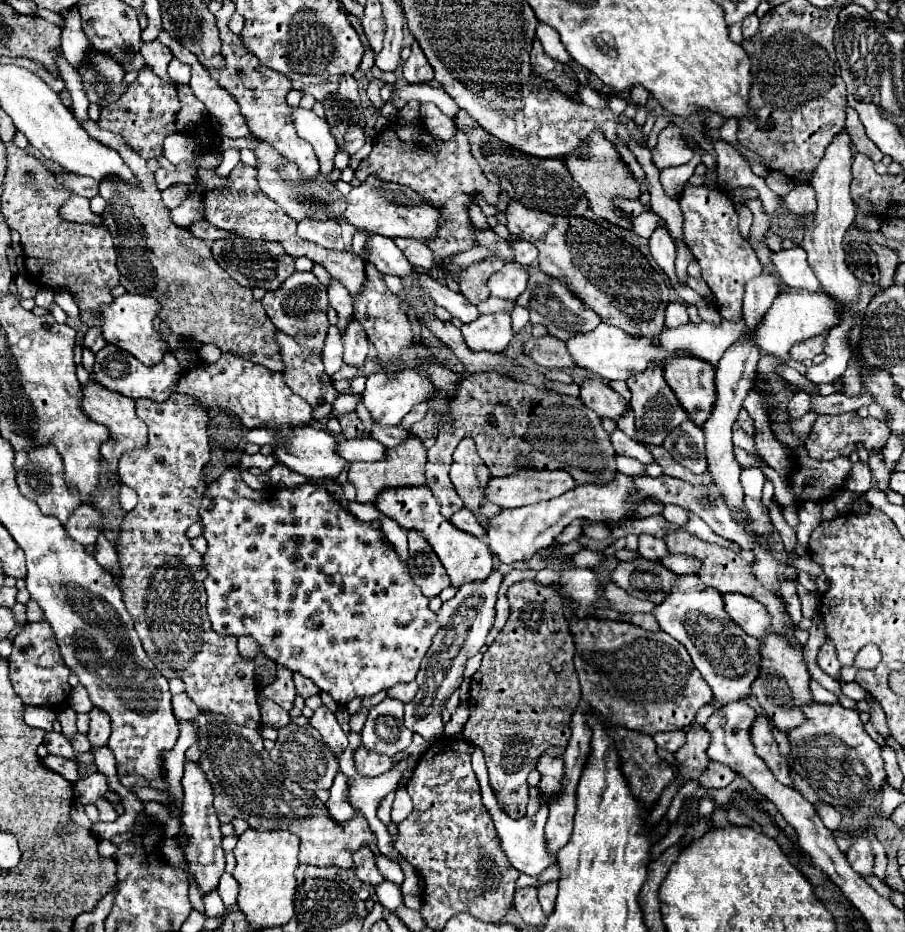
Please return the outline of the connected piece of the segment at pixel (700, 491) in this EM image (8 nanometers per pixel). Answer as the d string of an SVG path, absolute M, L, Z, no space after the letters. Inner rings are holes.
M664 474L664 476L660 476L660 478L650 478L650 476L634 478L632 486L636 486L636 490L640 490L640 494L654 496L654 498L662 500L664 504L678 504L678 506L682 506L682 508L694 512L694 514L700 516L718 536L738 542L744 550L752 550L752 546L754 546L752 538L748 538L748 534L744 534L744 530L732 520L730 510L728 510L728 506L726 506L726 502L724 502L724 496L720 494L720 490L716 490L714 484L694 486L694 484L690 484L690 482L682 482L682 480L676 480L676 478Z

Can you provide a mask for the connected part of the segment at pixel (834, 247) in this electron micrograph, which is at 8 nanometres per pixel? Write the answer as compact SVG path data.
M840 132L834 136L832 144L826 148L824 158L820 160L814 178L812 178L812 188L818 194L818 210L814 212L812 224L806 228L804 238L802 238L802 248L808 254L808 264L814 270L814 274L820 280L820 286L832 294L844 308L846 312L852 308L852 304L858 300L860 286L862 282L848 270L844 262L844 250L842 250L842 238L846 230L850 228L852 220L856 218L856 208L850 196L850 182L852 182L852 148L850 148L850 136L846 132Z

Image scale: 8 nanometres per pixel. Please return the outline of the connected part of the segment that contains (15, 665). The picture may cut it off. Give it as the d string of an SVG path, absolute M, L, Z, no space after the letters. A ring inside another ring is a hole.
M46 620L40 622L28 622L22 632L16 634L12 640L12 654L8 658L10 668L10 682L20 696L20 700L28 706L46 706L56 710L64 700L68 700L72 686L68 684L70 670L64 666L56 638L52 638L52 628Z

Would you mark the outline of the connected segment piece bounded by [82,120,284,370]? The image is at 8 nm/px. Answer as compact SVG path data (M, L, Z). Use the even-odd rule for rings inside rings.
M86 120L82 126L88 130L88 136L104 142L104 146L112 150L118 150L124 164L130 166L140 182L140 186L128 186L128 182L100 184L100 196L106 200L106 208L100 216L114 238L120 284L128 292L156 298L160 302L160 316L176 336L196 338L202 344L212 342L222 352L232 352L270 370L284 370L280 346L276 346L274 340L276 326L272 326L264 314L262 304L254 300L252 290L232 282L232 278L216 264L208 242L196 238L170 220L170 212L156 188L154 174L146 168L146 160L140 158L124 138L102 130L96 122Z

